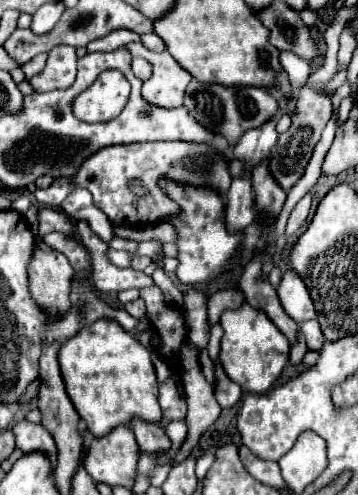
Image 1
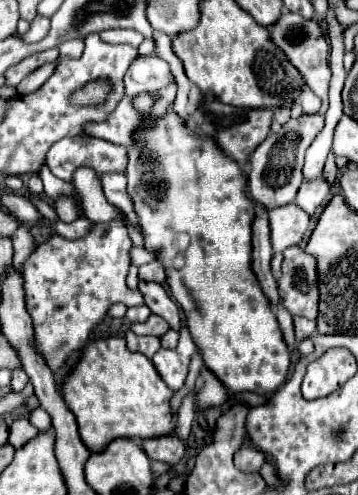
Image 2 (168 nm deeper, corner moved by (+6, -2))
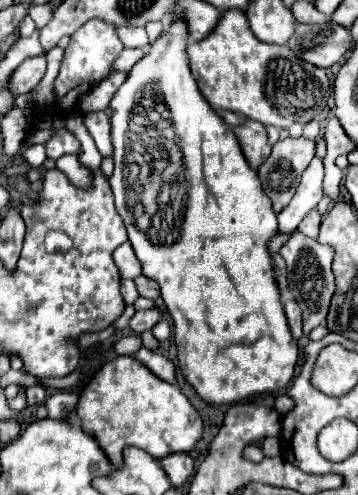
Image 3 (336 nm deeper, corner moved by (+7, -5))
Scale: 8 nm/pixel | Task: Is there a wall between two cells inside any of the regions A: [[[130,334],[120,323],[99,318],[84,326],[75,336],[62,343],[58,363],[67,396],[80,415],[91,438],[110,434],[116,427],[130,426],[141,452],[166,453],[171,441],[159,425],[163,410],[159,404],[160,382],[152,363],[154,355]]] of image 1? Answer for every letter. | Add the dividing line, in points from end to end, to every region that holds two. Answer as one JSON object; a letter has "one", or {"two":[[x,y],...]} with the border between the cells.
{"A":{"two":[[158,424],[135,417],[130,422],[130,425]]}}

